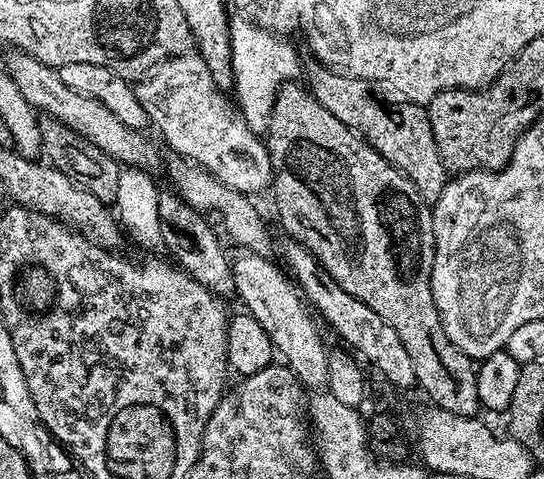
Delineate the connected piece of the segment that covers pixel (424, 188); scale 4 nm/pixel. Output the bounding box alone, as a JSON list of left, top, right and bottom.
[303,60,450,204]

